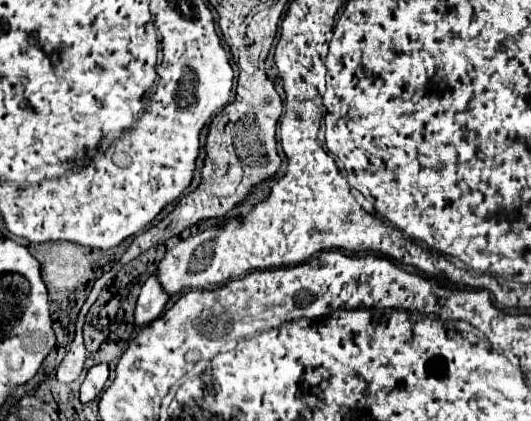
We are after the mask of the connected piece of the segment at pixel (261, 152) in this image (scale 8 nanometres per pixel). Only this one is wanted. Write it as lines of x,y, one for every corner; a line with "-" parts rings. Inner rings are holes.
251,62
251,72
239,72
235,100
229,102
213,118
213,122
209,126
209,134
207,134
207,142
205,142
205,154
207,156
205,156
205,166
201,170
199,186
193,192
189,192
185,198
179,198
173,212
169,216
165,216
165,220
161,224
151,226
143,234
135,236
131,246
121,256
121,260
94,283
87,297
87,302
84,302
75,322
75,336
73,342
71,342
71,348
69,348
67,356
63,358
63,362
57,368
57,380
59,382
71,384
79,378
79,374
83,370
83,362
87,358
85,346
83,346
83,336
81,336
81,326
83,326
85,314
87,314
87,310
90,310
93,302
97,300
99,292
112,282
117,272
125,264
151,248
153,240
155,240
155,244
159,244
159,242
169,240
171,236
181,234
183,230
187,230
191,226
197,226
203,220
225,216
231,208
235,208
235,206
239,206
247,200
253,186
261,184
263,180
273,178
279,172
281,158
277,154
275,130
277,130
279,116
283,112
283,102
281,102
281,96
275,90
273,82
267,78
267,72
265,70
255,70
255,66
259,66
259,62

